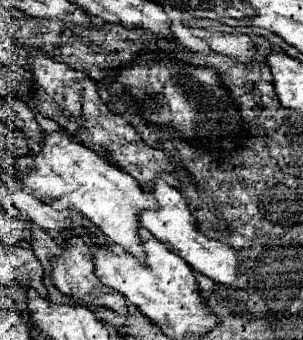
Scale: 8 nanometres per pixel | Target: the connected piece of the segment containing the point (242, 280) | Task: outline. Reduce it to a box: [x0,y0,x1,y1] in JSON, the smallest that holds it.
[138,176,246,288]

